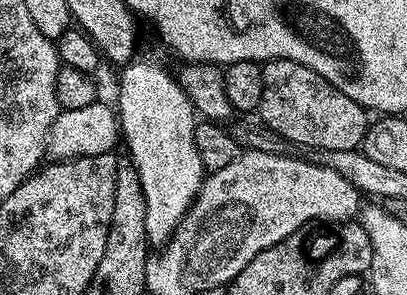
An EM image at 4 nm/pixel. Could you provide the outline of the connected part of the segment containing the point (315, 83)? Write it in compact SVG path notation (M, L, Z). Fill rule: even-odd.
M289 59L268 61L263 65L263 90L257 117L274 133L279 133L289 143L295 141L302 147L349 151L363 144L369 124L369 113L353 103L349 95L341 95L317 71Z

